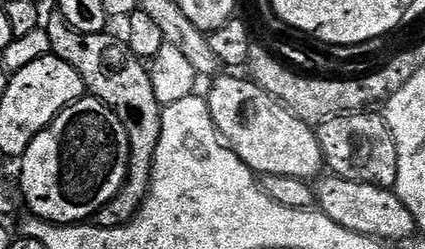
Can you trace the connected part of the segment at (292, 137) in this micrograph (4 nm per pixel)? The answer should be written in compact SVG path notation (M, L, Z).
M219 73L211 81L215 82L210 86L210 94L207 93L205 95L206 103L214 117L216 128L219 134L222 135L226 145L236 152L236 156L240 156L240 160L244 160L244 164L248 164L248 168L253 170L255 175L295 176L296 179L304 179L306 181L317 179L325 169L325 162L315 127L311 123L297 118L289 108L282 105L277 98L271 96L257 82L249 77L246 77L247 79L237 78L234 74L237 73Z

